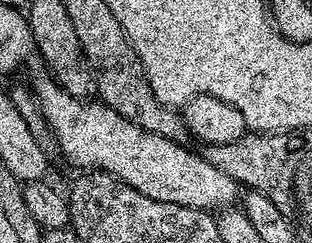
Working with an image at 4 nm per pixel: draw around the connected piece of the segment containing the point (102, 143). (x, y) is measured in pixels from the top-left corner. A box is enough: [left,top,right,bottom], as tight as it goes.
[30,72,238,211]

